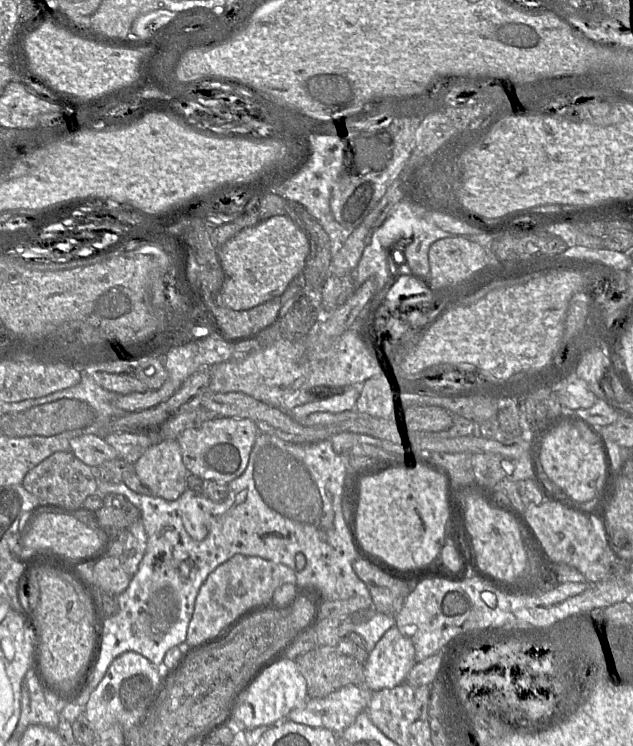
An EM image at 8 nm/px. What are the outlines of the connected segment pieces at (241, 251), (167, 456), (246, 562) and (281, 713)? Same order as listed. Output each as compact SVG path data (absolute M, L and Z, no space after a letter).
M274 216L244 228L218 249L224 283L214 305L243 311L281 296L302 273L309 253L308 236L290 217Z
M176 440L151 445L133 465L141 483L156 496L174 501L187 490L189 471Z
M237 554L215 568L199 589L186 642L194 649L214 642L228 627L249 612L289 605L299 593L294 572L284 564L256 556Z
M283 658L266 669L250 686L233 712L230 727L245 730L260 726L271 727L287 720L290 711L303 707L309 697L305 679L296 661Z

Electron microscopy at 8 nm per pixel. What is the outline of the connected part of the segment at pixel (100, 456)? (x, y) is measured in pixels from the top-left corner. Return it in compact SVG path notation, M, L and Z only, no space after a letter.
M85 434L71 439L71 452L91 468L99 467L104 462L118 458L116 451L105 438Z

